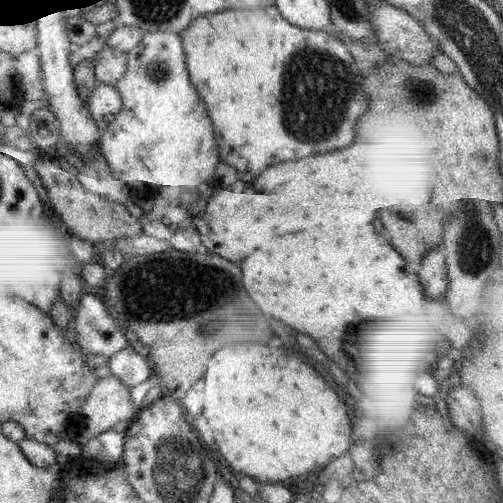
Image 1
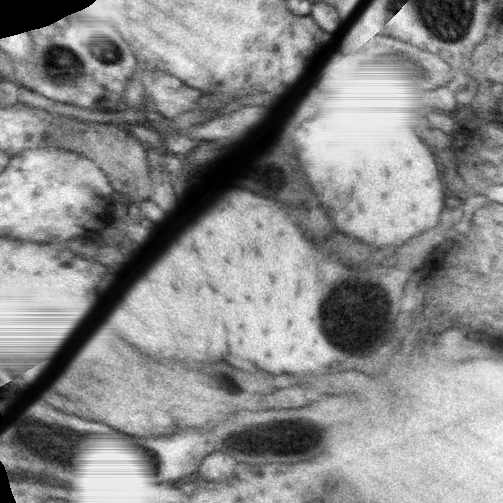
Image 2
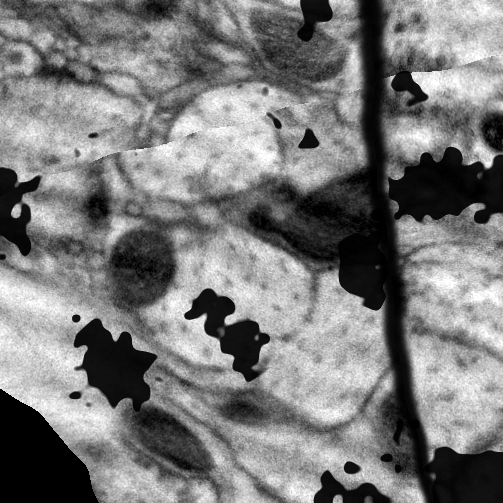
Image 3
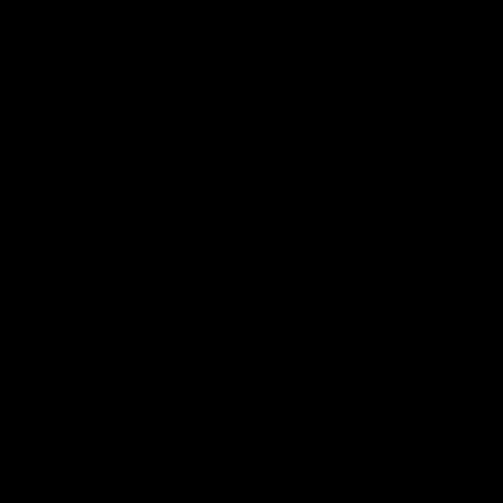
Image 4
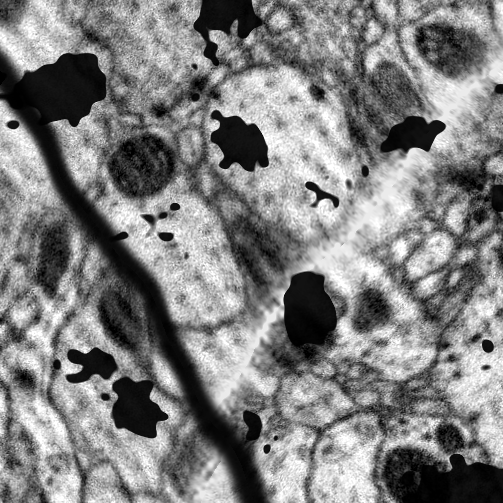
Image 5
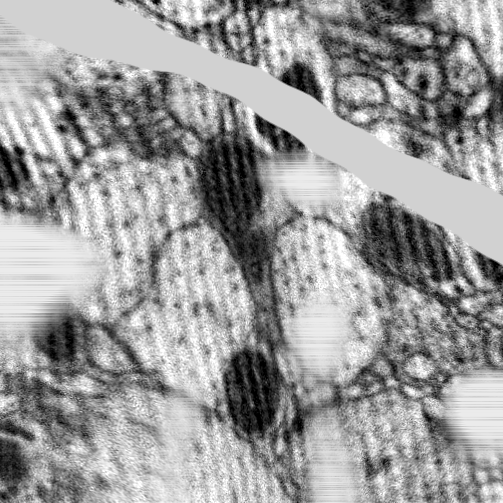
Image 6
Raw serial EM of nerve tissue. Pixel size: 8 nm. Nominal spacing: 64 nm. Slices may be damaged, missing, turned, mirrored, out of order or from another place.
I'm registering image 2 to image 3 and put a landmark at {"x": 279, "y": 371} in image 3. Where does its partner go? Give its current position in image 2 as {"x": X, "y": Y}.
{"x": 209, "y": 325}

